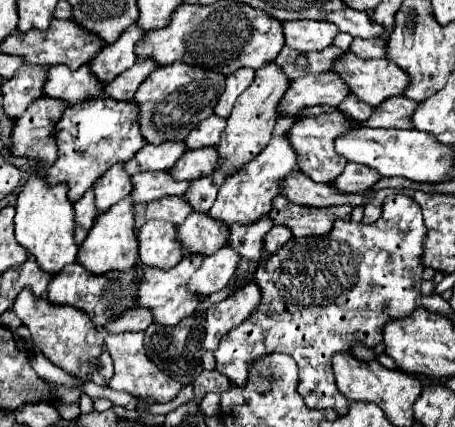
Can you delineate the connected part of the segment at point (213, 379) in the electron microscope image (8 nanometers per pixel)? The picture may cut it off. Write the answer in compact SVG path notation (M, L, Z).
M217 370L201 372L197 378L193 378L191 384L193 384L193 394L195 394L195 398L193 398L195 404L199 404L205 394L209 394L209 392L221 394L231 386L231 382L227 382L227 378L223 378L223 374L219 374Z

